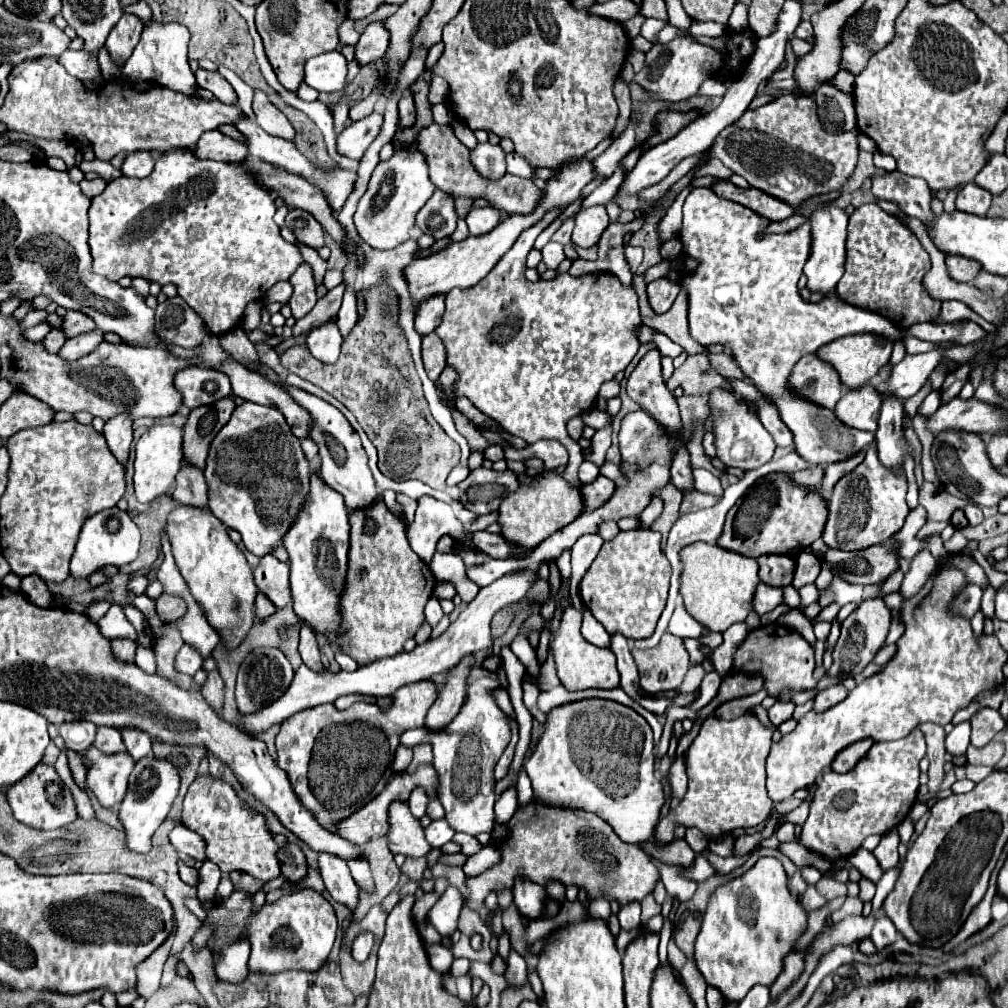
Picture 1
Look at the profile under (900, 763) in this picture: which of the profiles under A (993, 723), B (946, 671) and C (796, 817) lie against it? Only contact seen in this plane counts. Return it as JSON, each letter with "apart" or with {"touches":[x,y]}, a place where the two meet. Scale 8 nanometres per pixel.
{"A":"apart","B":{"touches":[897,738]},"C":{"touches":[808,813]}}

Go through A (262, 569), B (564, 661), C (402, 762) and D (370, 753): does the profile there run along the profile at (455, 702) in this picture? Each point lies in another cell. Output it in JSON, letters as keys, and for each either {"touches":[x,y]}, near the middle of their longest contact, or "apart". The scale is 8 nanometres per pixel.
{"A":"apart","B":"apart","C":"apart","D":{"touches":[431,706]}}

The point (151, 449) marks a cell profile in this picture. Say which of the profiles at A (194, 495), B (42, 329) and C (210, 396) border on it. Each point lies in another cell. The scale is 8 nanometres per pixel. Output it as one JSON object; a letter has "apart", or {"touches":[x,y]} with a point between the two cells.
{"A":{"touches":[175,476]},"B":"apart","C":"apart"}

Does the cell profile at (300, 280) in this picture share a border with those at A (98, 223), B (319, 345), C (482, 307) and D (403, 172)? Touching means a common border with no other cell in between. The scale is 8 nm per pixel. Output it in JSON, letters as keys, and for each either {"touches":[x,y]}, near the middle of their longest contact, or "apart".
{"A":{"touches":[294,271]},"B":"apart","C":"apart","D":"apart"}

